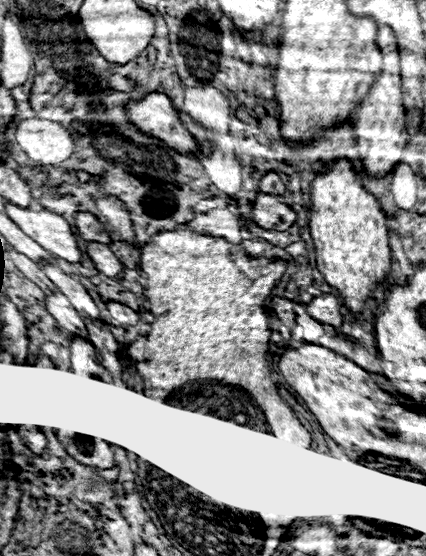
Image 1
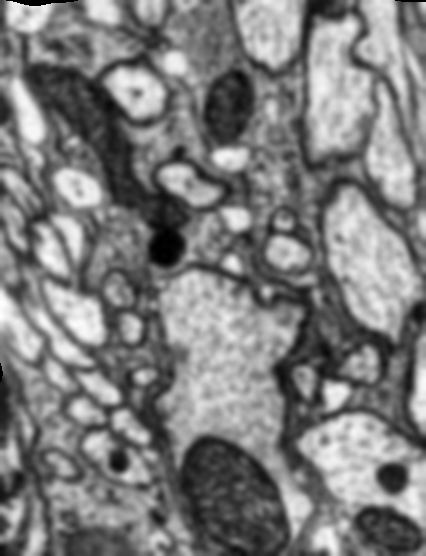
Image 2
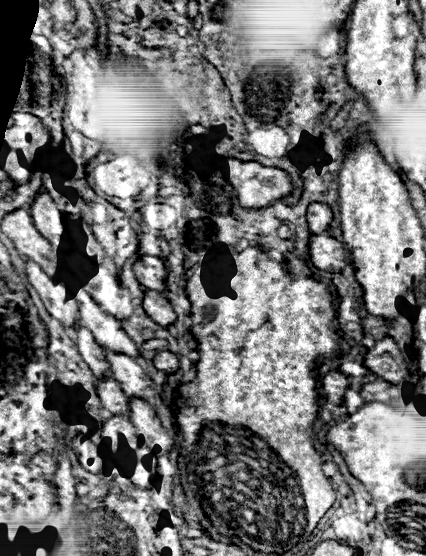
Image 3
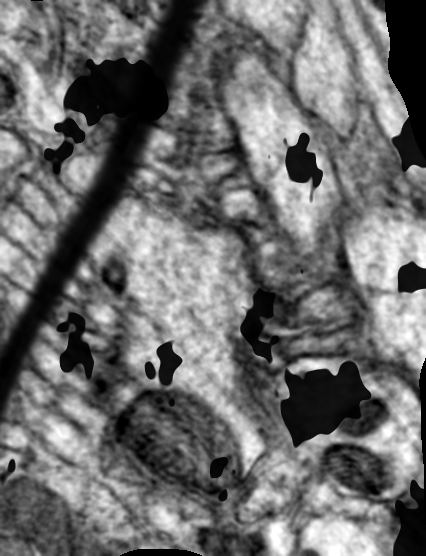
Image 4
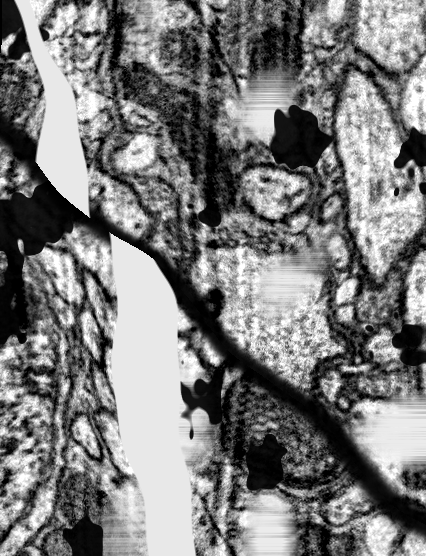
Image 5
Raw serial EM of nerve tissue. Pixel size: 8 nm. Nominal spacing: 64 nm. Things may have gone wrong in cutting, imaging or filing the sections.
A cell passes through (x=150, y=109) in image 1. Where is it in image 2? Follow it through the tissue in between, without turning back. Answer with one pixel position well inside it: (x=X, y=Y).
(x=184, y=181)

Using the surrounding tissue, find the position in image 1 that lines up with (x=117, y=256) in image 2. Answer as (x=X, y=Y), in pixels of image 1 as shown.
(x=98, y=202)

